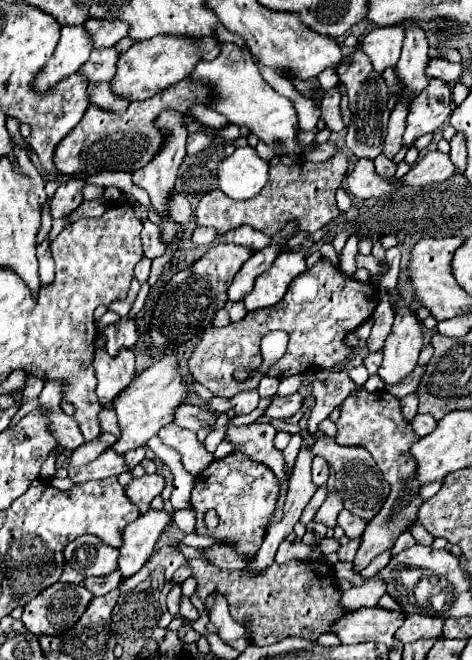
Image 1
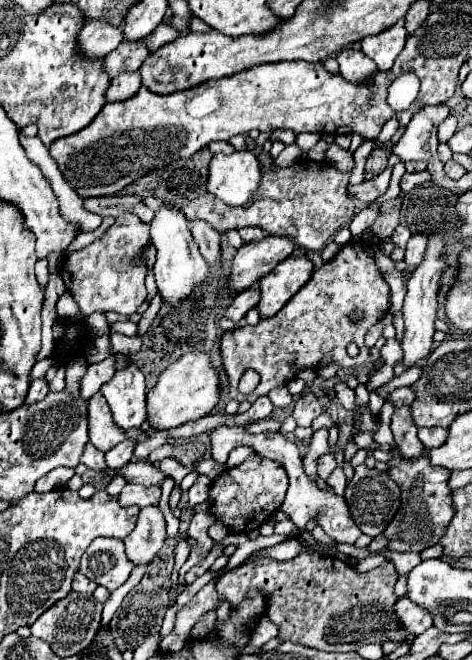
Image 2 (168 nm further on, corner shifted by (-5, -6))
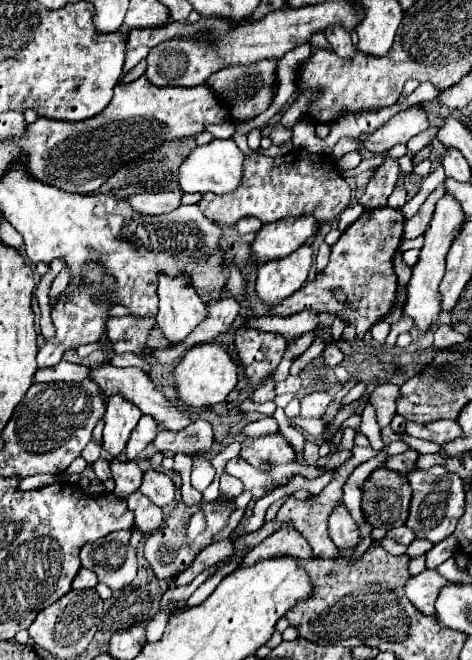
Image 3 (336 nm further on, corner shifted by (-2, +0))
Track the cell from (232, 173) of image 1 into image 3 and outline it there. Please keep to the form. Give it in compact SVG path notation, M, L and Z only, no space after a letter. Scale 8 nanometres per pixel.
M212 139L208 145L196 147L190 153L190 159L182 163L180 167L180 187L186 193L216 193L216 195L228 195L234 193L242 185L244 177L244 153L236 147L234 139Z

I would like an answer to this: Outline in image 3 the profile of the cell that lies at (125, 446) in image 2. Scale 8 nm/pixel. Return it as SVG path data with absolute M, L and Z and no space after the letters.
M142 415L138 425L134 427L124 451L122 451L122 457L126 459L136 459L138 453L148 445L152 443L156 437L156 421L150 417L150 415Z

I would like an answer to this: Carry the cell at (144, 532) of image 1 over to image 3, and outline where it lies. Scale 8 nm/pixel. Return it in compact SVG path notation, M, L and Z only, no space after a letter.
M136 491L134 495L130 495L128 499L128 507L134 511L134 529L138 529L144 537L152 535L154 531L158 531L158 527L162 527L164 523L164 513L160 507L156 507L150 499L146 499L140 491Z

